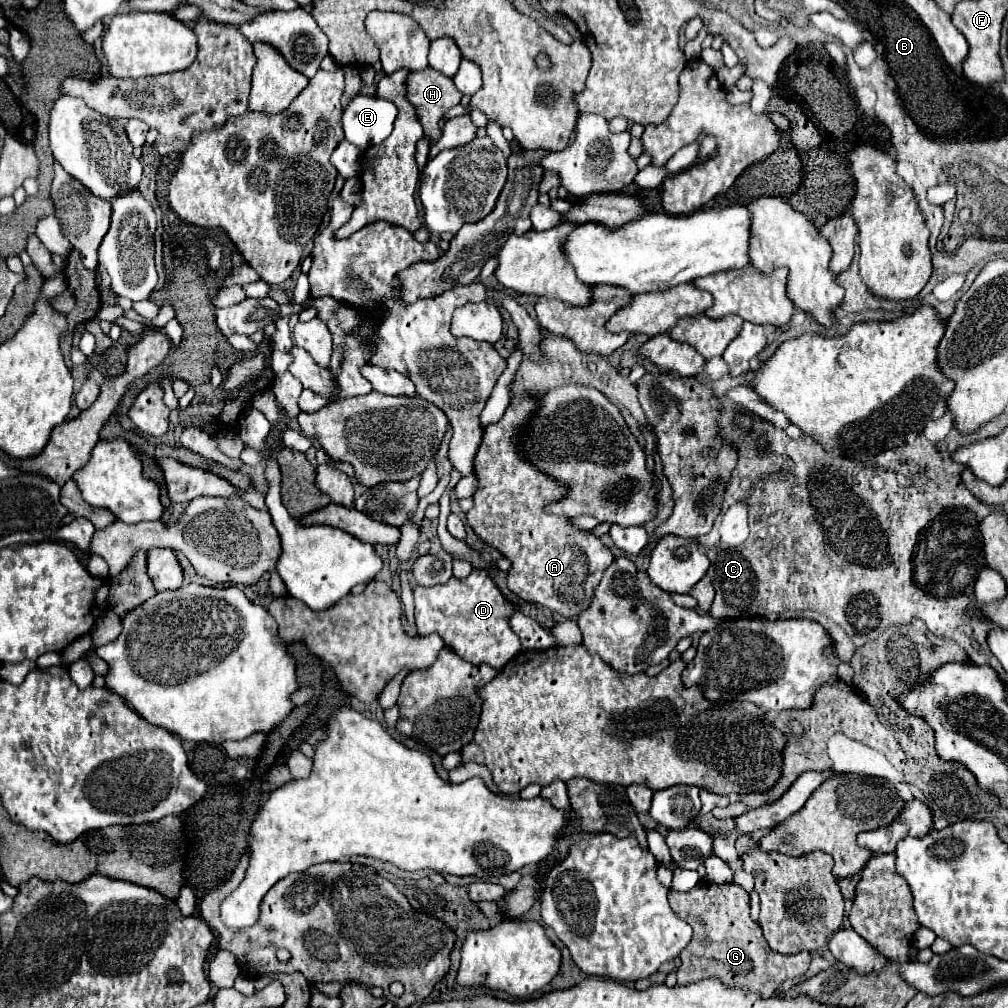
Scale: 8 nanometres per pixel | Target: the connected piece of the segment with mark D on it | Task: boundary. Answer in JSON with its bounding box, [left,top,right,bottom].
[414,570,520,670]

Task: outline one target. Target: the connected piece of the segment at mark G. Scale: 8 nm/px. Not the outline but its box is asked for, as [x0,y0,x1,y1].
[670,882,810,998]

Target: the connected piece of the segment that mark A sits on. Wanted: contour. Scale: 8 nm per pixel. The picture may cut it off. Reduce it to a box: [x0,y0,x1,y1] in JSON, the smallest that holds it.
[466,396,614,620]

